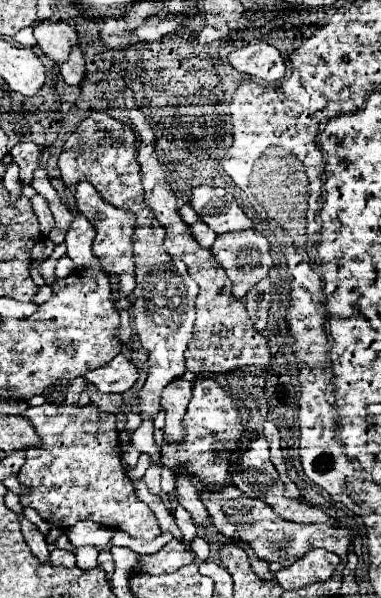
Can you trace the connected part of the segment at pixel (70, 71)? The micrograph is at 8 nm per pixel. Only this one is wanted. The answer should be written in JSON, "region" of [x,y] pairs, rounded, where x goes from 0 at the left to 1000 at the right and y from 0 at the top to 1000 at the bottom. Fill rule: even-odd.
{"region":[[[194,77],[178,100],[152,107],[152,117],[157,117],[157,127],[173,140],[205,140],[215,130],[220,130],[220,120],[226,120],[226,107],[220,107],[220,97],[215,97],[215,87],[210,87],[210,77]]]}

